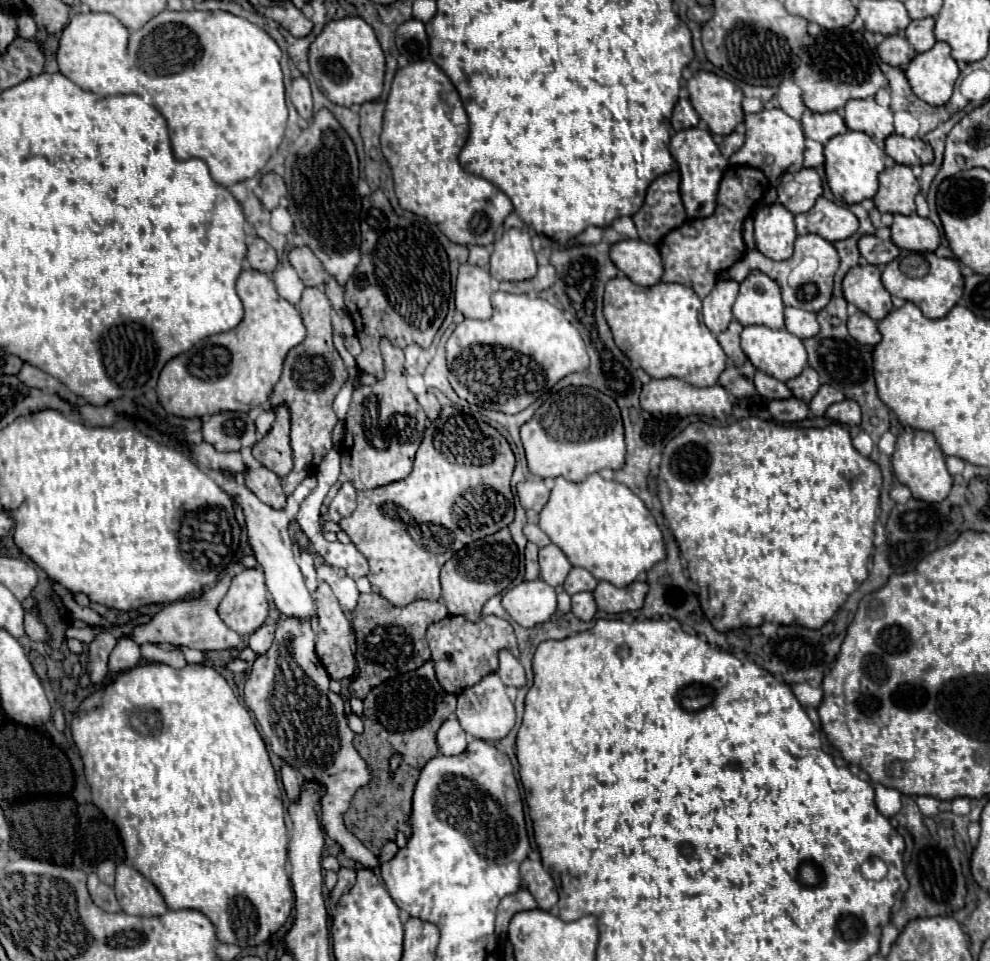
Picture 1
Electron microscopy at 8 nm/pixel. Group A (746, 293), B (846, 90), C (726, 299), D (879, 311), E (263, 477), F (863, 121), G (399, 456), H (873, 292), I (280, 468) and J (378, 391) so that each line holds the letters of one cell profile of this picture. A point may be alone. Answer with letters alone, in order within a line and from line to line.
A
B
C
D H
E
F
G J
I

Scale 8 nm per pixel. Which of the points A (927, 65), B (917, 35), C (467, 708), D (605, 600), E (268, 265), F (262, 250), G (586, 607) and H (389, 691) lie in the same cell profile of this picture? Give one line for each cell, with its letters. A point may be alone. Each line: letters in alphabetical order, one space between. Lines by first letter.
A
B
C
D
E F
G
H

